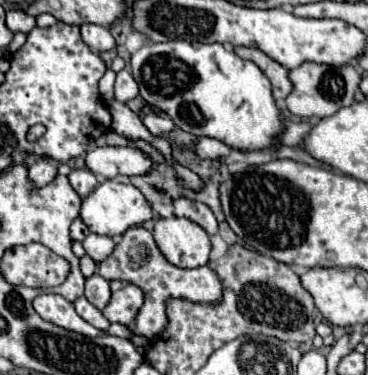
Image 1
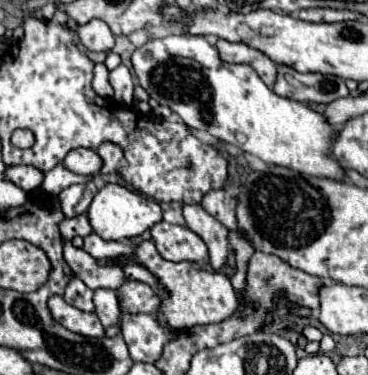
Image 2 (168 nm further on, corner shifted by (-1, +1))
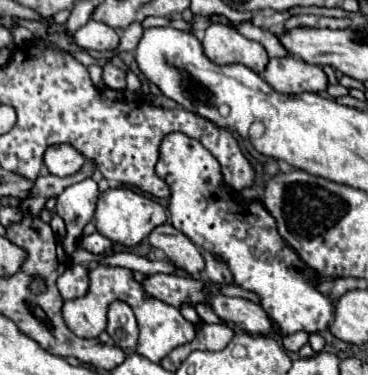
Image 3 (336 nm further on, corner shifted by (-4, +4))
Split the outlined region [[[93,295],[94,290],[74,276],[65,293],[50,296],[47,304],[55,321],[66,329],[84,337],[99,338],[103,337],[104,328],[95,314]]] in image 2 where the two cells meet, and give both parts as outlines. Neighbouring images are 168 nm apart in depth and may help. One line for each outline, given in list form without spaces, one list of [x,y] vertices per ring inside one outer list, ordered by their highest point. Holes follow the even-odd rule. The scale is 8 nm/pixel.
[[[74,276],[62,296],[68,304],[76,307],[76,309],[85,311],[85,313],[92,313],[95,312],[93,295],[94,290],[86,287],[83,281]]]
[[[57,294],[50,296],[47,304],[55,321],[66,329],[88,338],[103,337],[104,328],[95,312],[80,311],[68,304],[62,295]]]

